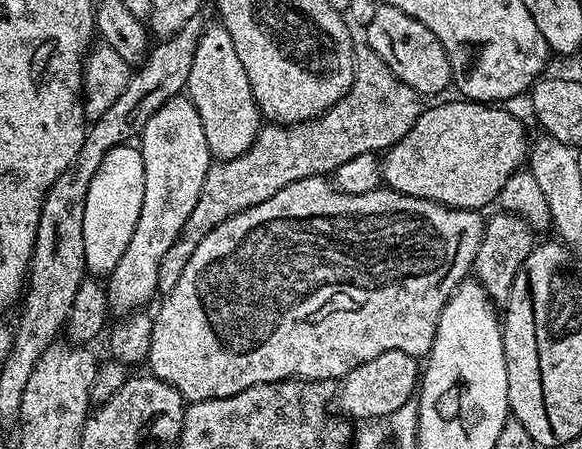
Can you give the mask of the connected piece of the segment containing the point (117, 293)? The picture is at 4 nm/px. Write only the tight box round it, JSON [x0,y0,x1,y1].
[107,94,211,314]

